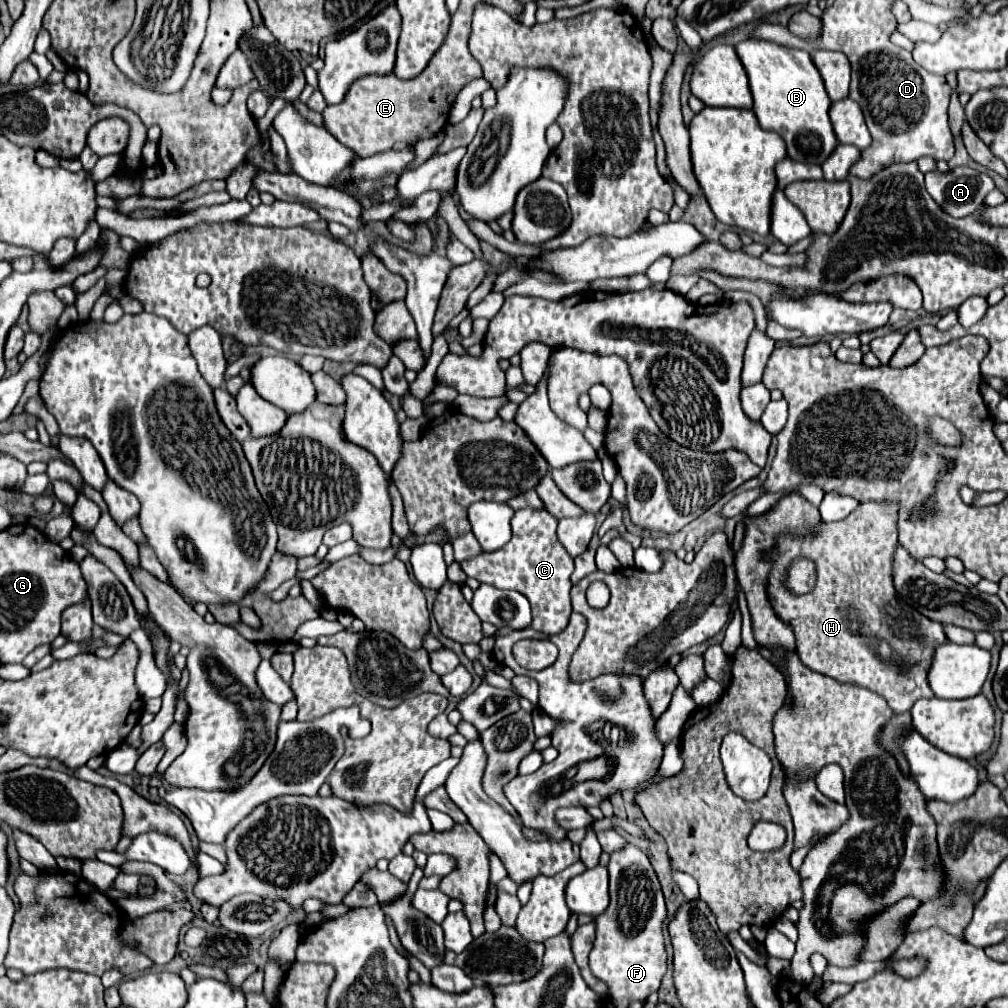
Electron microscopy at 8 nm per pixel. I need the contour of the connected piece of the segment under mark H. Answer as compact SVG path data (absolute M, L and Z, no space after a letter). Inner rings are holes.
M874 501L862 503L846 519L836 523L822 523L814 537L780 537L776 549L768 555L774 561L768 577L768 595L774 611L792 625L796 635L796 651L804 665L832 679L866 687L882 695L894 713L906 713L914 701L934 697L928 685L930 661L934 657L934 649L944 645L948 639L944 637L944 627L940 623L898 601L892 587L892 553L896 543L896 505ZM800 557L810 559L816 565L816 585L810 593L804 595L796 595L786 587L788 569L792 567L792 561Z

